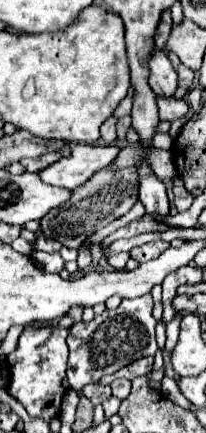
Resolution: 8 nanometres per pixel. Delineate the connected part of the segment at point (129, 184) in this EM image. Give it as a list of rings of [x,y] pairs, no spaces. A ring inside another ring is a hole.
[[[128,167],[124,171],[110,171],[102,169],[90,183],[84,183],[82,187],[76,187],[72,191],[72,197],[54,211],[48,211],[40,219],[40,233],[48,239],[60,241],[64,247],[80,247],[82,239],[88,239],[94,235],[100,227],[108,225],[110,221],[122,217],[128,213],[134,203],[138,201],[138,173],[136,167]]]

